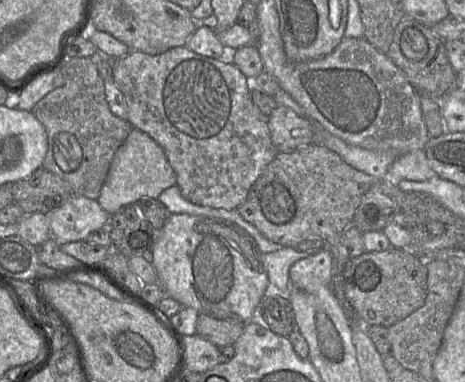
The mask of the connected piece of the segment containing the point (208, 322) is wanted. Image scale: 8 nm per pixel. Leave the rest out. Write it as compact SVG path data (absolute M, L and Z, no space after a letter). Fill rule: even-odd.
M199 314L196 321L196 335L217 347L233 345L243 332L245 325L237 321L221 320Z

